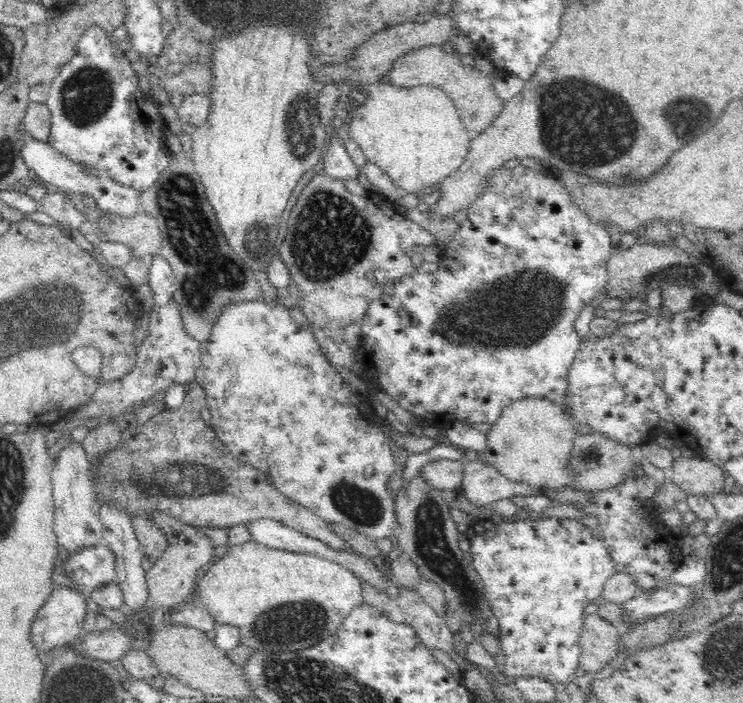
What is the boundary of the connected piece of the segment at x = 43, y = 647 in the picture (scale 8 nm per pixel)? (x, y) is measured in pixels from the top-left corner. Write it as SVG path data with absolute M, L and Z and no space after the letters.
M73 584L69 586L55 586L46 603L36 614L32 624L32 643L38 652L48 652L50 649L68 646L84 634L83 624L87 614L86 591L77 590Z

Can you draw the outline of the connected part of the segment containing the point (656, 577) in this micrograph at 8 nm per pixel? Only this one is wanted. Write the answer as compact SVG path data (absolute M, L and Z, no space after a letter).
M638 468L622 485L610 490L589 491L588 503L576 503L586 516L598 519L598 529L606 548L610 549L615 573L632 576L638 592L644 589L654 592L674 586L670 576L685 557L678 537L659 523L661 509L652 501L652 497L660 489L656 488L642 468Z

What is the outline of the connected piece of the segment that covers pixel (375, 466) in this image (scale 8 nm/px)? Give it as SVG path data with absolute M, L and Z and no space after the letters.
M263 300L234 302L222 310L222 314L218 316L218 320L214 324L212 334L204 342L201 342L200 352L201 365L210 370L224 370L224 366L228 366L228 360L226 360L228 354L234 354L234 360L238 358L238 364L234 364L234 366L238 366L238 370L256 370L256 372L196 372L195 374L196 384L199 384L207 394L207 406L212 416L210 429L216 433L218 440L228 447L232 456L247 463L250 467L260 470L265 475L270 475L273 485L280 493L298 505L310 509L327 523L343 524L345 528L353 528L372 540L397 536L397 532L400 532L400 523L398 523L398 515L396 515L392 490L387 485L388 481L396 476L396 460L394 460L395 456L393 456L392 446L390 446L391 442L386 438L386 434L382 430L382 423L376 414L366 409L368 396L354 393L352 387L342 379L336 368L332 367L332 364L326 359L327 356L321 351L319 342L315 339L310 326L300 325L290 317L289 308L278 303L266 303Z

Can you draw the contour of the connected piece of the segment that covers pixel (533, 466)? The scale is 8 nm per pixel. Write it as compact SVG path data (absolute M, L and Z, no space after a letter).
M525 398L512 402L500 414L500 418L492 425L492 430L487 435L487 446L479 458L488 465L494 466L499 474L513 482L522 482L532 488L545 488L556 491L572 486L575 480L575 471L569 468L570 456L575 448L575 422L565 415L558 402L544 398Z

